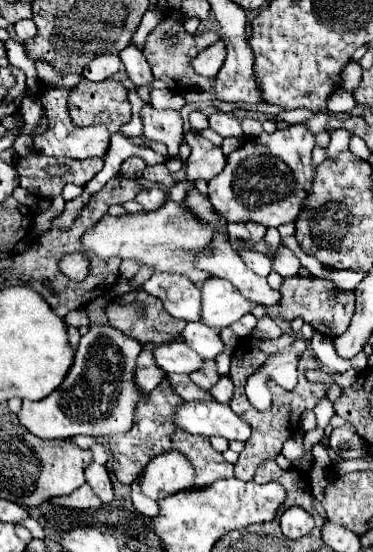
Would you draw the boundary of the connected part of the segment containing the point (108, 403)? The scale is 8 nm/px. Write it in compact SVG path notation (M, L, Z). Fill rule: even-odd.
M91 326L89 334L81 336L75 362L63 384L43 400L23 400L17 414L19 422L43 440L73 438L77 434L111 436L127 432L127 428L131 428L135 404L141 398L147 398L133 382L135 358L141 352L139 348L139 342L113 326Z

